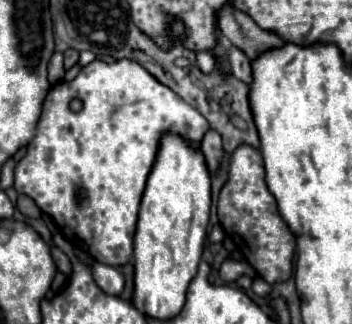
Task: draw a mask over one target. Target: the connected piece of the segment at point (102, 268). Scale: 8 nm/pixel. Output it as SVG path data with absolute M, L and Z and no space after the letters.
M92 262L90 264L94 282L98 284L100 290L104 290L106 294L120 294L124 288L124 276L118 268L108 266L108 264L100 264L100 262Z

